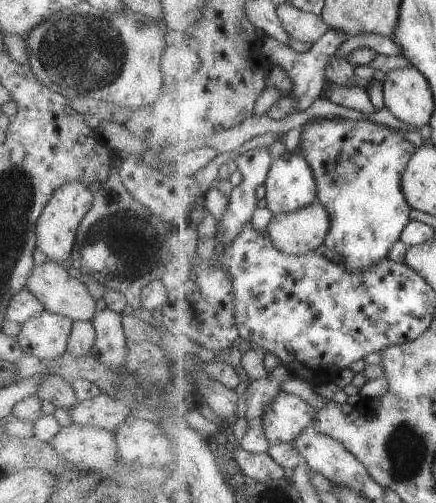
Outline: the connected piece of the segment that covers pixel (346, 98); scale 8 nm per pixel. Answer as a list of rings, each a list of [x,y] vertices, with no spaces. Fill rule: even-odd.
[[[329,81],[328,87],[321,92],[320,98],[326,98],[339,106],[353,108],[363,114],[377,112],[375,104],[372,103],[371,97],[362,83],[356,86],[339,86],[339,84]]]

